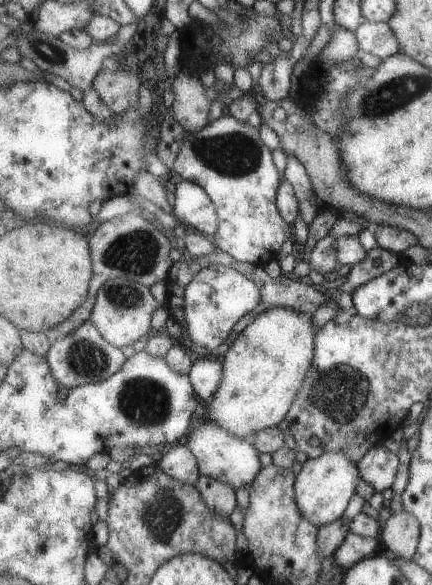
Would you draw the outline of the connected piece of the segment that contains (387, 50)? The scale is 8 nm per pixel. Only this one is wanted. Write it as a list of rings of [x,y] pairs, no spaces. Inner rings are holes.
[[[367,20],[356,34],[364,52],[371,52],[383,59],[401,52],[401,40],[389,22]]]

